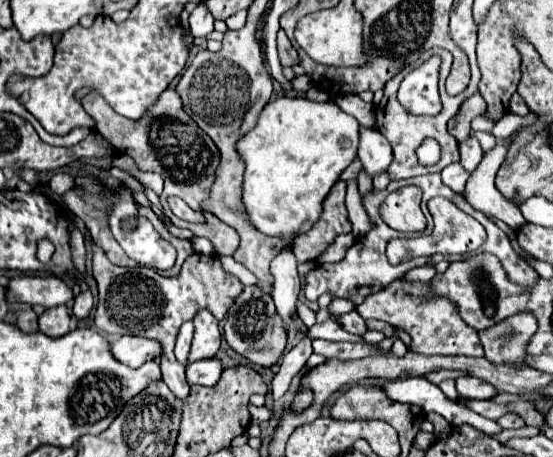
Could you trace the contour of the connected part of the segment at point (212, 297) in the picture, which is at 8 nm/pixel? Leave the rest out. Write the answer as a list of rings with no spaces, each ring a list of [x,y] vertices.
[[[96,244],[94,248],[94,258],[92,258],[92,274],[98,284],[100,292],[100,302],[94,314],[94,324],[110,334],[134,334],[134,336],[144,336],[160,342],[162,346],[162,380],[166,386],[176,394],[178,400],[184,400],[190,392],[190,384],[186,382],[184,368],[180,362],[174,358],[174,342],[176,342],[176,330],[180,324],[191,321],[198,310],[210,310],[214,318],[222,320],[228,312],[228,306],[236,300],[236,296],[242,290],[242,284],[236,276],[224,272],[220,258],[214,254],[202,256],[202,254],[192,254],[184,260],[184,266],[178,276],[164,278],[156,276],[152,268],[118,268],[114,266],[104,250]]]

